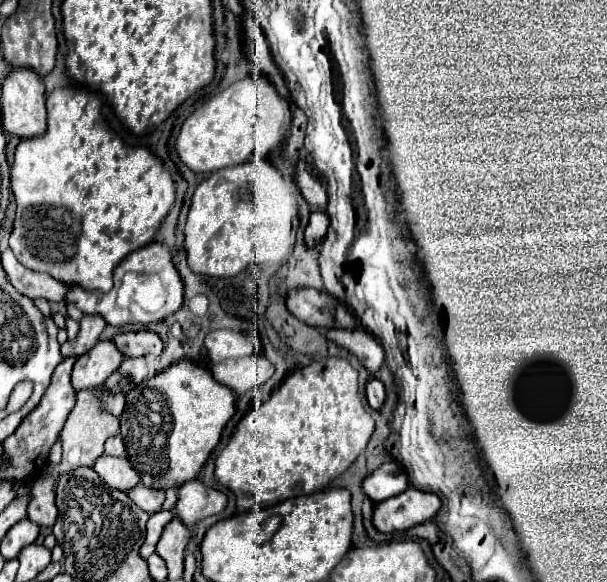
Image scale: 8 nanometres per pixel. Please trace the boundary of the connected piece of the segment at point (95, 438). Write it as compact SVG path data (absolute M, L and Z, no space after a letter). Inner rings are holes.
M79 390L75 408L71 410L71 414L69 414L69 418L67 418L67 422L59 434L61 444L63 444L63 460L59 466L47 468L43 474L53 472L53 476L59 478L61 472L69 472L69 470L79 468L79 466L93 466L97 456L103 454L105 440L117 432L119 432L119 418L113 416L111 412L103 410L101 392L99 390Z

